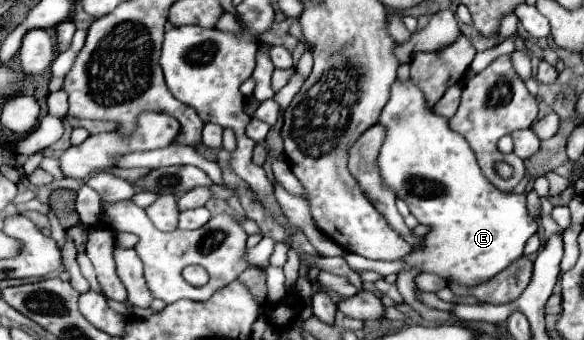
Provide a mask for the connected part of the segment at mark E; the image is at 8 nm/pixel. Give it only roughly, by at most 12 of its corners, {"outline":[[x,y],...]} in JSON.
{"outline":[[410,77],[378,123],[386,189],[432,233],[399,261],[476,285],[538,229]]}

